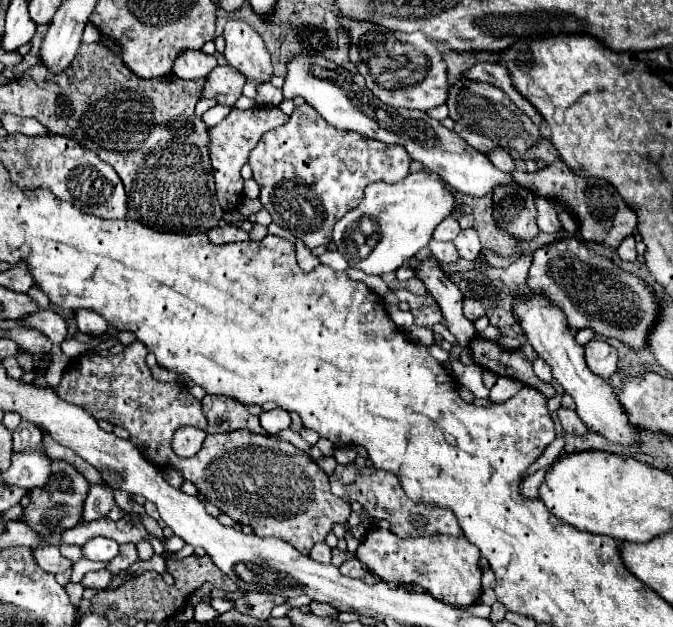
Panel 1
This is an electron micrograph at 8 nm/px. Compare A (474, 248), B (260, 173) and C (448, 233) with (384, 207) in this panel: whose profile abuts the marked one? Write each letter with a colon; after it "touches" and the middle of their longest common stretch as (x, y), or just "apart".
A: apart
B: touches (362, 198)
C: touches (439, 223)

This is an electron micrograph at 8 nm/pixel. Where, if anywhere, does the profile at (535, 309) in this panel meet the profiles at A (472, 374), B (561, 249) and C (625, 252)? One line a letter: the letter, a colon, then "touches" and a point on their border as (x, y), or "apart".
A: apart
B: touches (556, 307)
C: apart

